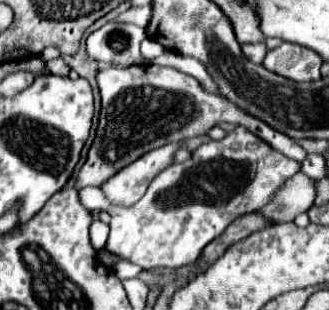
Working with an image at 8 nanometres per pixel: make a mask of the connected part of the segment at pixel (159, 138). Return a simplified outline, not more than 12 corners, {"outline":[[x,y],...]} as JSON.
{"outline":[[106,67],[102,111],[74,189],[102,187],[144,153],[248,127],[306,151],[174,67]]}

